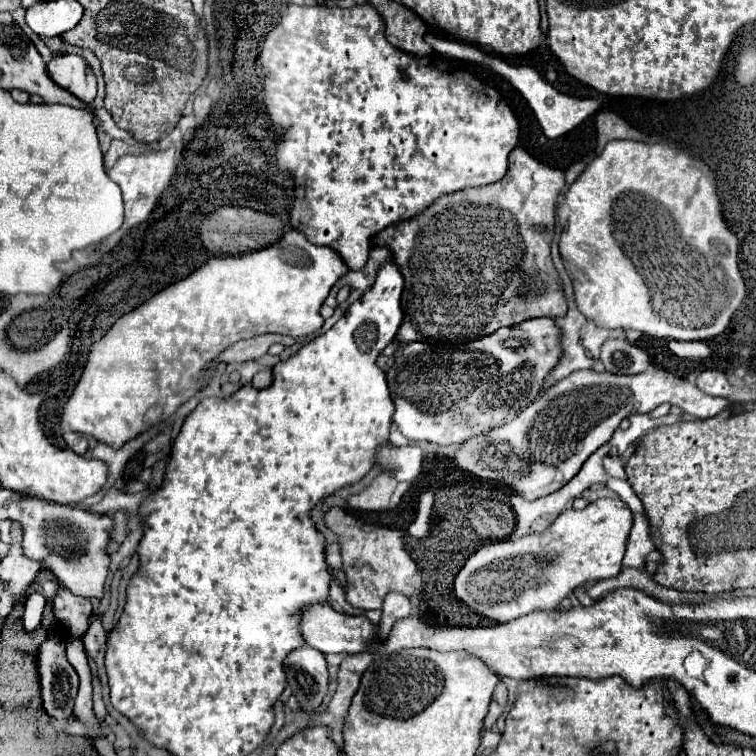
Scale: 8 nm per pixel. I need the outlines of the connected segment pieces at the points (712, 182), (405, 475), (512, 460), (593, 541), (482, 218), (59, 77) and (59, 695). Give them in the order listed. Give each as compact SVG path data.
M617 139L609 141L599 157L595 157L587 169L581 173L581 177L567 189L563 205L557 209L559 223L563 227L561 241L559 241L559 251L563 265L575 285L575 301L577 307L583 315L593 319L599 327L607 329L637 329L649 337L657 339L677 339L677 341L705 341L713 339L719 333L725 331L729 325L733 313L737 307L743 303L747 291L729 291L729 289L717 289L719 283L713 281L713 269L733 269L731 265L739 265L739 239L737 235L729 229L725 223L723 211L721 211L721 201L717 195L717 179L715 173L707 163L701 159L689 155L681 147L669 147L667 143L643 143L643 141L631 141L631 139Z
M387 443L381 447L377 463L391 471L397 481L413 481L421 473L423 449L419 445L393 447L391 443Z
M651 365L637 375L613 375L609 371L597 373L593 369L575 371L557 381L515 419L465 441L461 449L455 451L453 461L459 469L481 479L511 485L529 501L539 499L569 483L589 455L611 439L623 419L631 413L649 413L661 403L675 405L697 419L709 419L729 405L727 399L705 395L687 379L657 365Z
M597 499L583 511L567 509L543 533L485 543L453 583L457 599L493 621L513 621L533 611L555 611L577 587L615 577L633 525L625 501Z
M517 147L511 151L509 155L509 171L507 175L495 183L495 185L485 185L485 187L473 187L473 189L461 189L449 195L439 197L431 207L427 207L421 215L403 221L403 223L395 223L391 227L387 227L385 231L381 231L375 239L373 239L373 247L385 247L391 253L391 259L395 261L395 265L399 267L403 279L405 279L405 289L403 289L403 325L397 331L397 341L401 343L411 343L411 341L433 341L433 339L447 339L451 343L461 343L461 341L471 341L483 335L489 335L501 327L511 327L517 323L523 323L527 319L535 319L535 317L561 317L567 311L567 299L563 293L563 283L559 279L559 273L551 261L551 241L553 241L553 227L555 227L555 197L561 193L561 189L565 187L565 177L561 169L553 169L547 167L543 163L539 163L537 159L533 159L525 149Z
M73 53L55 55L51 63L47 65L49 77L63 89L71 91L75 97L79 97L85 103L91 103L97 95L97 81L87 65L87 61Z
M51 633L37 649L37 671L43 709L53 719L69 719L79 689L79 675L65 655L65 639Z

